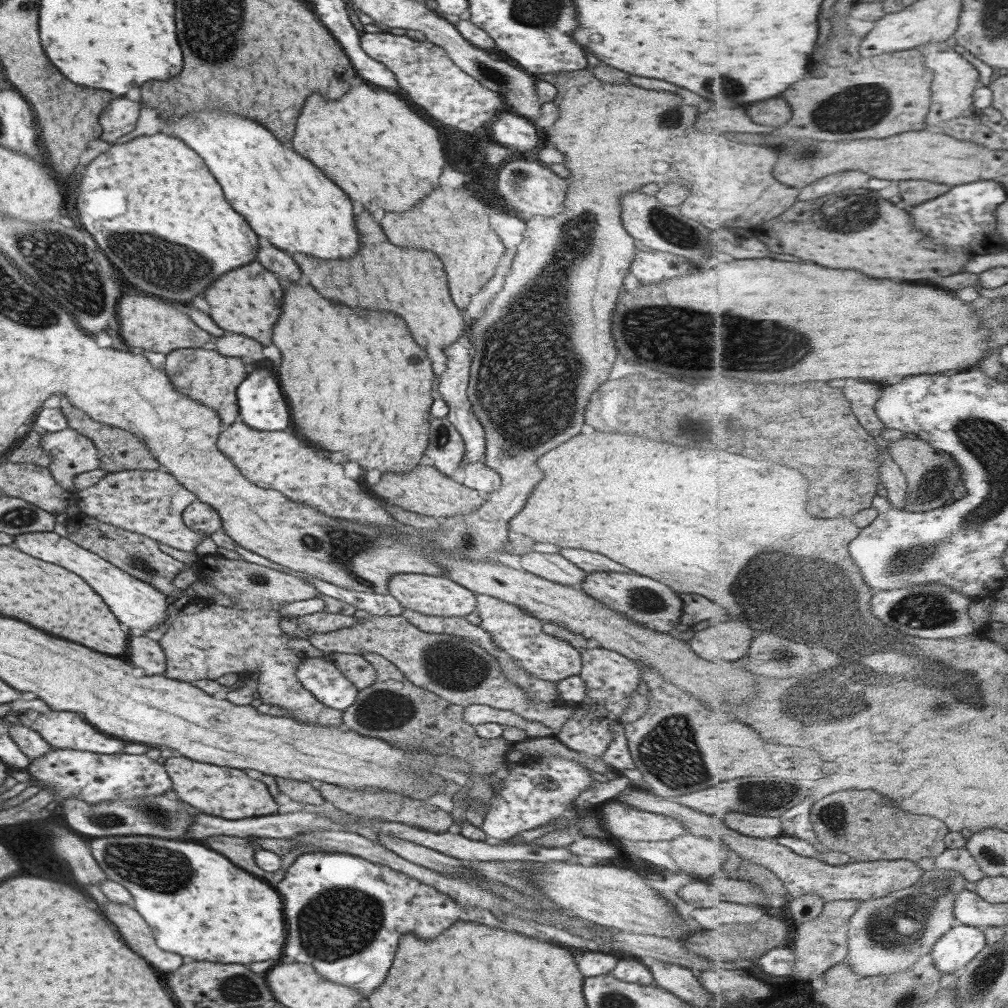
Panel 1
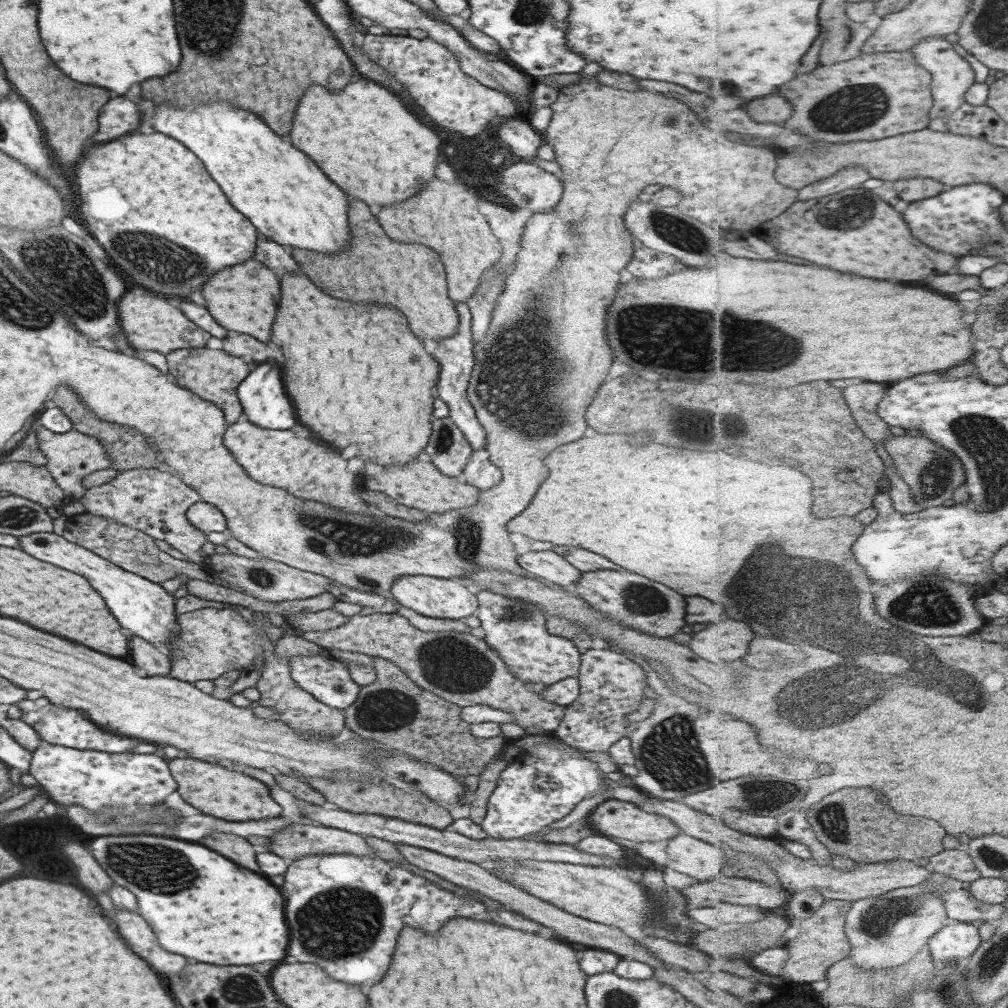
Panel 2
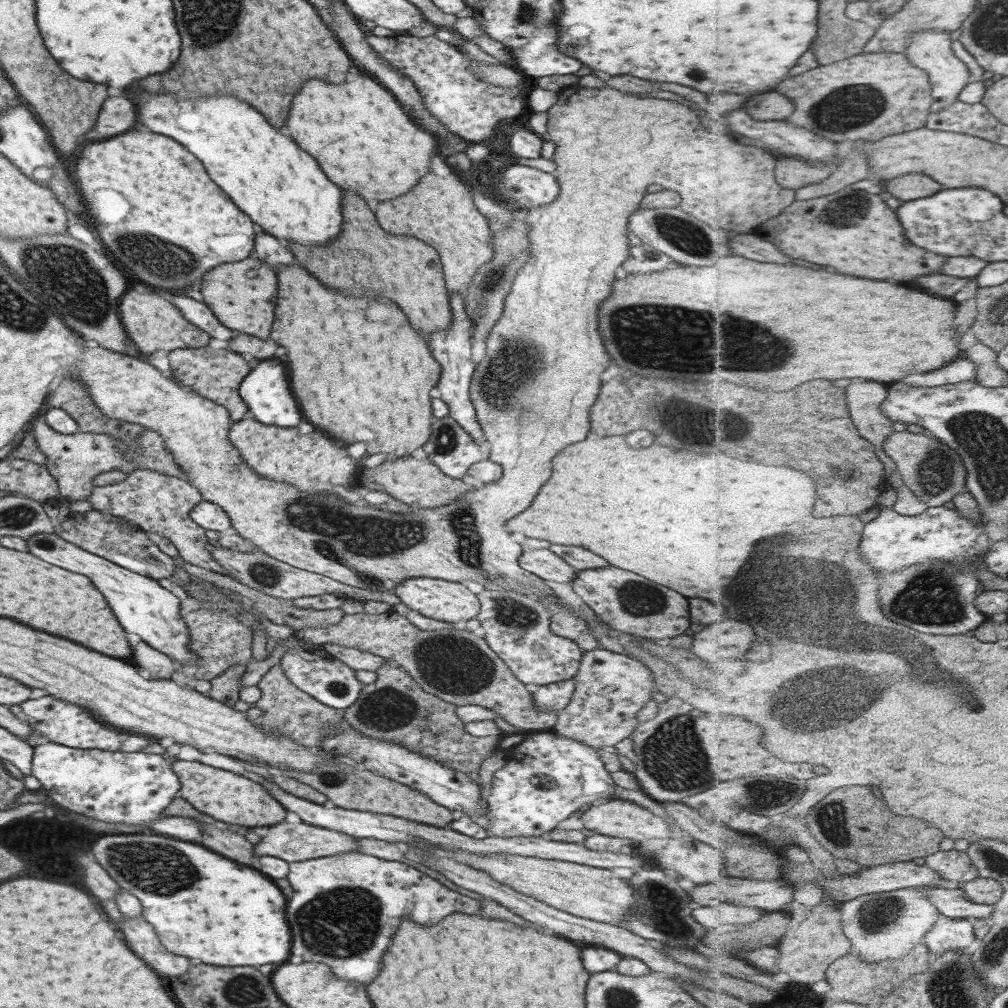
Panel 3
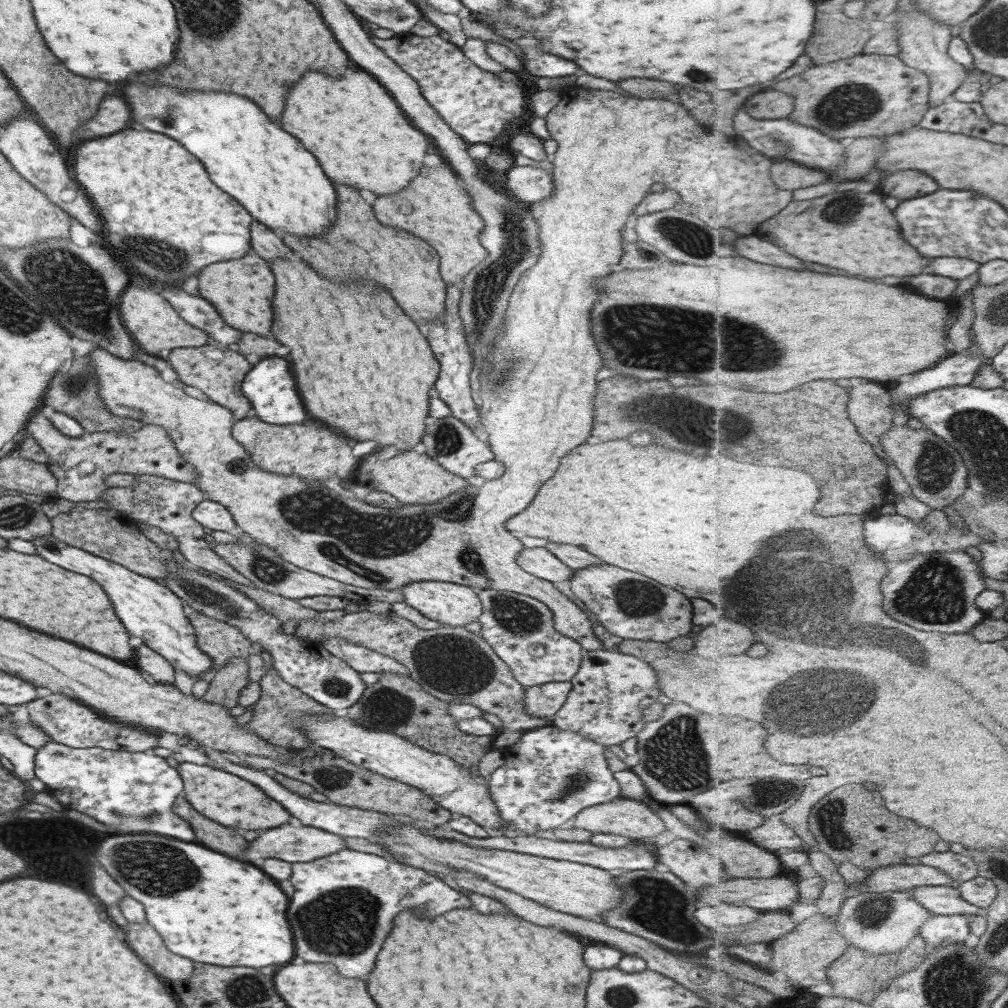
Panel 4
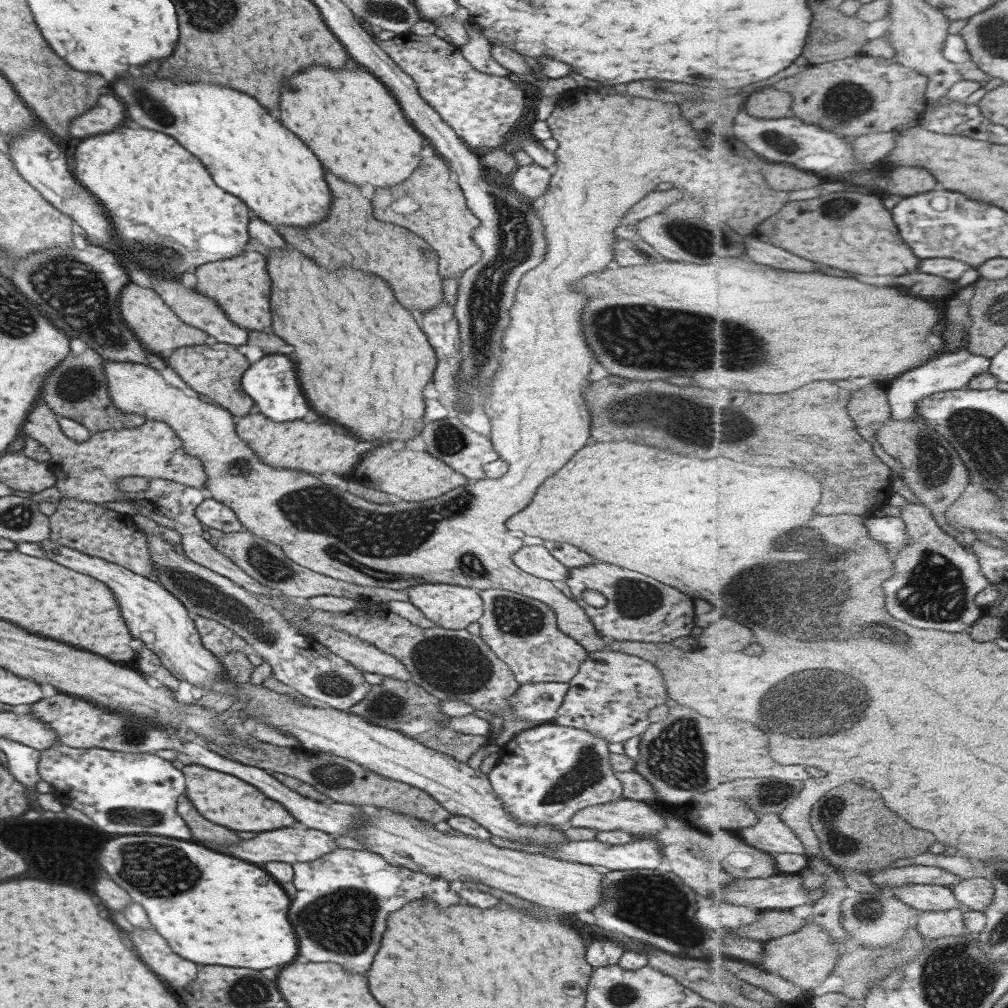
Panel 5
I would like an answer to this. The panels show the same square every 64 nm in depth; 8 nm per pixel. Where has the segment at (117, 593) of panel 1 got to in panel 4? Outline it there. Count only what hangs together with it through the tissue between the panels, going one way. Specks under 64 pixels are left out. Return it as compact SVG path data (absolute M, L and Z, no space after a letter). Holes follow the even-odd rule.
M50 534L33 540L33 544L37 548L37 554L49 560L51 564L57 564L77 574L85 574L97 584L101 584L101 588L105 588L105 594L109 596L117 612L117 618L121 620L129 636L141 638L147 648L151 648L153 652L166 659L174 670L181 670L187 676L197 678L211 668L209 655L195 645L195 633L186 614L188 610L180 598L177 598L165 585L158 584L145 576L139 576L110 560L69 546Z

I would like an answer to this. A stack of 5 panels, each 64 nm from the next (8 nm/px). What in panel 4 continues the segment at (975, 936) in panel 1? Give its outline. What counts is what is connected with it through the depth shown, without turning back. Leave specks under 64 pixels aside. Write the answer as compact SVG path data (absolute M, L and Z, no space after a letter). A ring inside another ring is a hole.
M935 915L923 923L921 937L928 947L965 942L972 933L968 915Z

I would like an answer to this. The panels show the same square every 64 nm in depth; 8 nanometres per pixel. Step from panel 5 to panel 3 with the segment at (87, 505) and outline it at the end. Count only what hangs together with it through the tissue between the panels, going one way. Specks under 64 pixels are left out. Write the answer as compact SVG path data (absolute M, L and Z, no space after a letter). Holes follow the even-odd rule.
M95 509L81 513L69 513L65 520L61 520L59 523L53 520L53 525L55 534L61 540L156 581L159 578L172 578L173 568L177 566L173 558L161 552L143 531L122 520L121 517L109 513L101 513Z

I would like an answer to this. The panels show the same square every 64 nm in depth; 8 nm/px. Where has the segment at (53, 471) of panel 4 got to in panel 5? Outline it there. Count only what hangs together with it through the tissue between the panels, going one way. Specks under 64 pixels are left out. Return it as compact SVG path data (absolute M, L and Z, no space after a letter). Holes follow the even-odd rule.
M37 399L27 413L21 429L50 452L46 464L55 478L54 486L61 497L92 503L119 501L123 498L123 491L115 482L128 477L163 479L201 489L207 483L201 461L183 451L181 440L173 434L169 425L155 419L147 419L133 428L91 433L85 442L75 442L59 429L55 414L49 406Z

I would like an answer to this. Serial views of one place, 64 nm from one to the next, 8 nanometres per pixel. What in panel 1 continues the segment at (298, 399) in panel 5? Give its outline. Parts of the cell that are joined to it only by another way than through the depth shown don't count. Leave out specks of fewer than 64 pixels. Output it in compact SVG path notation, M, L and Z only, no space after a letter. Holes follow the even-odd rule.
M259 368L251 372L243 382L239 383L235 390L237 411L239 416L237 420L243 421L249 428L255 430L285 430L291 420L289 420L289 408L285 398L281 396L281 388L277 384L277 378L271 370Z

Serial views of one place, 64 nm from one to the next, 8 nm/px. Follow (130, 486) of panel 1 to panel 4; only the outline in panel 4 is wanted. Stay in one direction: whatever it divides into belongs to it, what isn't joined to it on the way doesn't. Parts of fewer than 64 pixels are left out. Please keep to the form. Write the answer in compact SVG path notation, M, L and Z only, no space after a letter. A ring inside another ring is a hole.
M137 475L135 484L131 488L108 487L101 492L100 501L105 502L105 508L117 510L135 524L145 523L159 528L159 530L173 535L177 539L177 548L183 555L186 563L195 568L201 568L213 575L225 578L243 586L249 586L249 581L241 573L229 566L227 561L217 556L213 549L203 539L203 527L191 517L191 512L203 499L203 492L197 485L176 482L152 475Z

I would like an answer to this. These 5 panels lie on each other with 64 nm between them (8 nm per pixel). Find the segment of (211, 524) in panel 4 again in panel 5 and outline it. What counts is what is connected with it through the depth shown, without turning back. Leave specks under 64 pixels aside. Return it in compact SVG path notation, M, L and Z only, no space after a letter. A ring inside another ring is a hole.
M210 496L204 498L197 505L194 515L201 524L215 528L215 530L221 530L223 533L245 531L245 527L235 518L235 513Z

